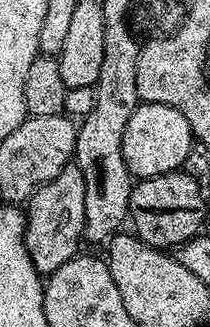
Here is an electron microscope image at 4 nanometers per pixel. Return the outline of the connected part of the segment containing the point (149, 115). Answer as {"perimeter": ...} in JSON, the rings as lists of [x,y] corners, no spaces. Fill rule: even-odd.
{"perimeter":[[[140,102],[133,117],[129,117],[129,125],[125,125],[125,141],[123,142],[125,165],[136,180],[180,170],[185,157],[189,157],[192,142],[189,121],[185,121],[185,117],[177,113],[177,109],[160,103]]]}

